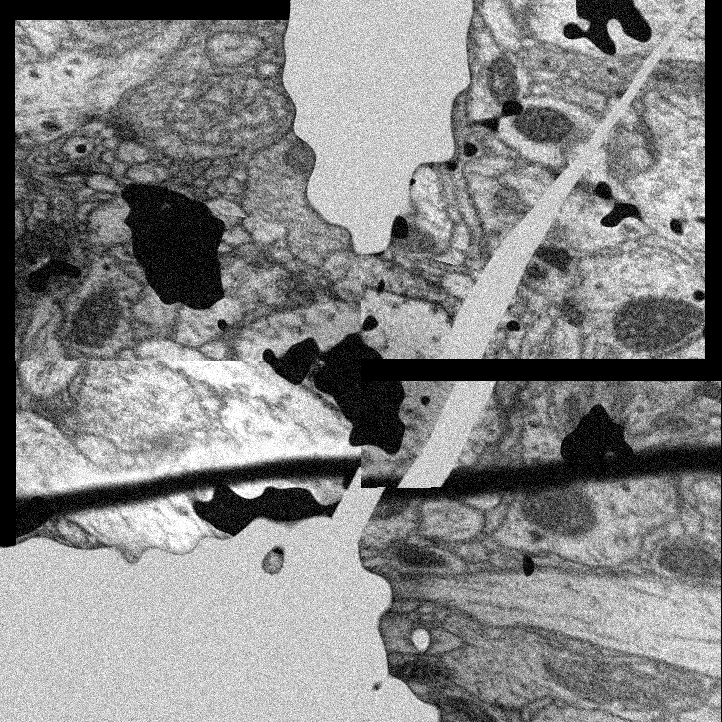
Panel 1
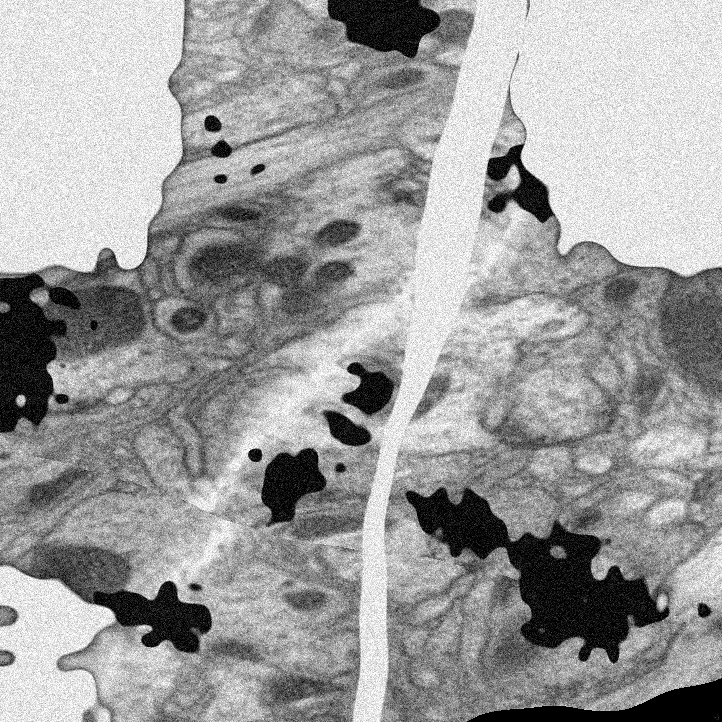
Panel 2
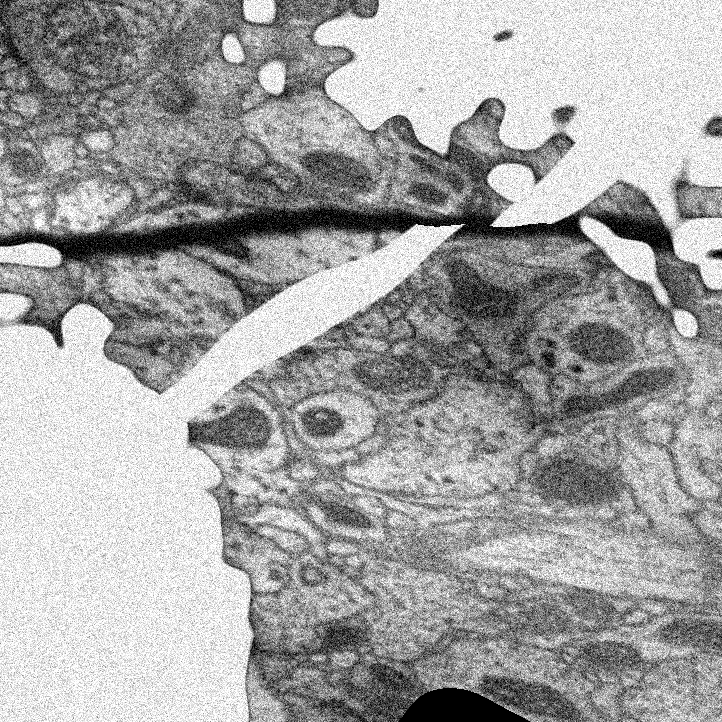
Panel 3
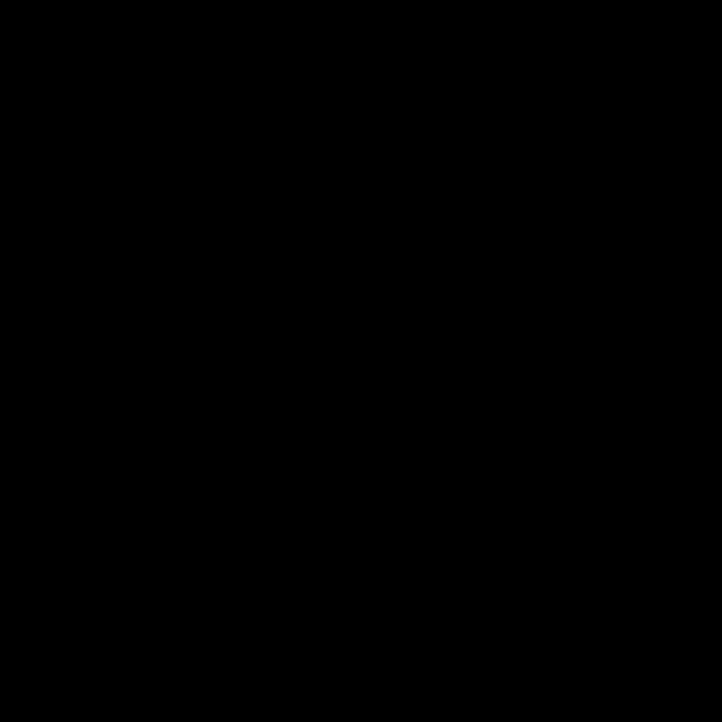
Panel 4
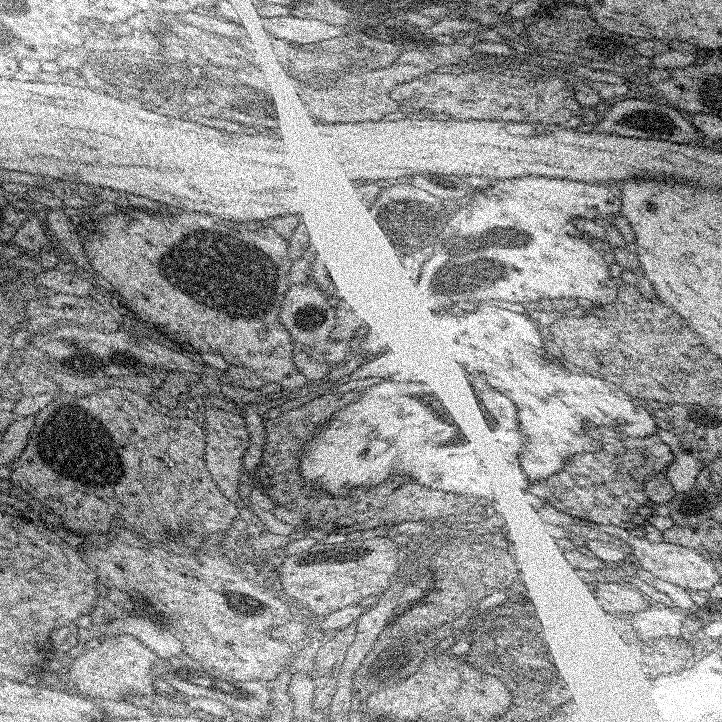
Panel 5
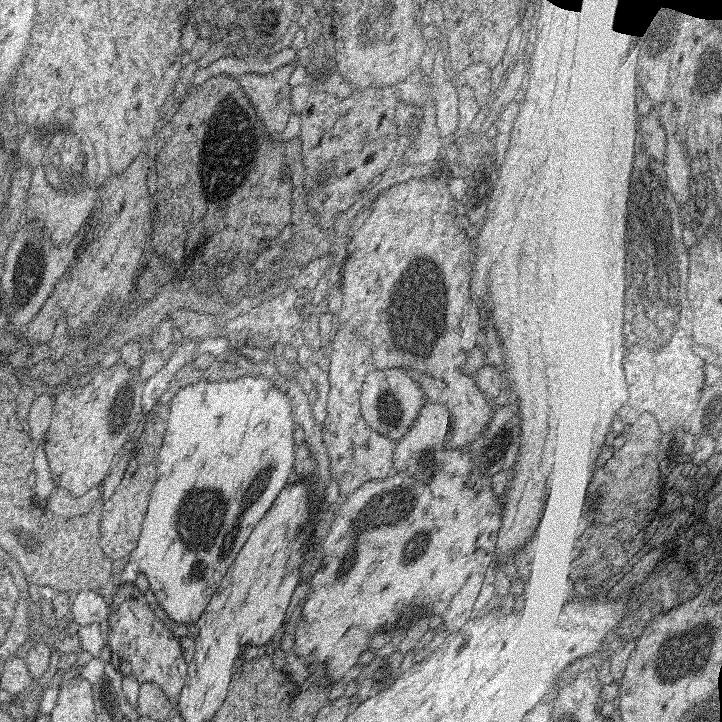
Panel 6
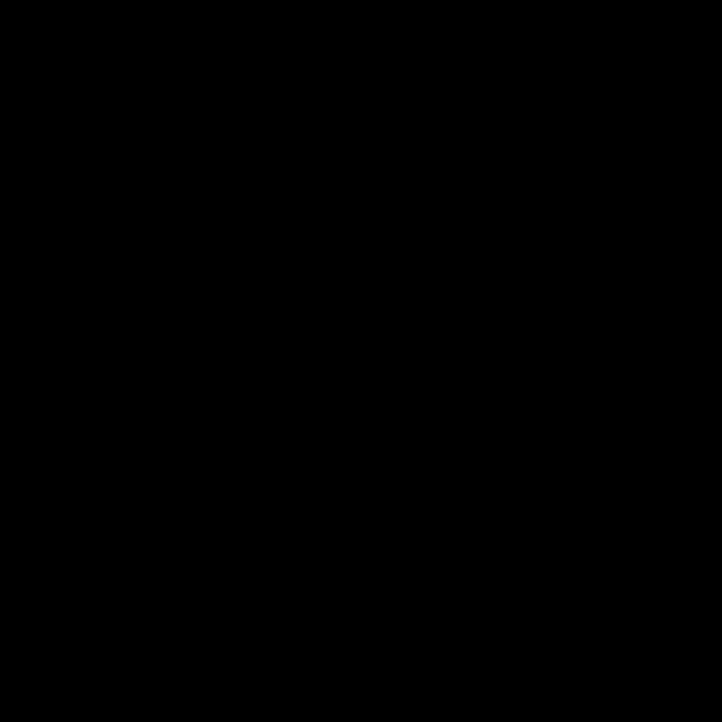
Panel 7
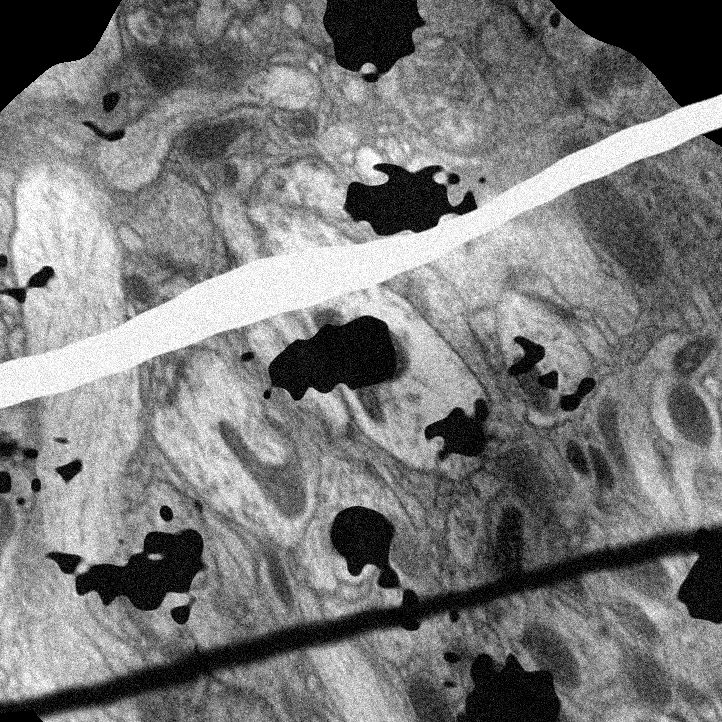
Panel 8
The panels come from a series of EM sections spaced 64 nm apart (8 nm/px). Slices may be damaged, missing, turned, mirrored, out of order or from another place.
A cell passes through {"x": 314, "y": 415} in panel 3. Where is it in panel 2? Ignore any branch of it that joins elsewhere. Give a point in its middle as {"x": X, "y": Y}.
{"x": 184, "y": 320}

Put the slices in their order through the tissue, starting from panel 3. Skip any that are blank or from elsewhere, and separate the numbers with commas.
3, 8, 1, 6, 2, 5

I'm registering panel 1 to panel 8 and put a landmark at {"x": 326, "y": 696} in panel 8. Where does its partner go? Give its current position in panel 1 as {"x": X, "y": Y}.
{"x": 595, "y": 647}

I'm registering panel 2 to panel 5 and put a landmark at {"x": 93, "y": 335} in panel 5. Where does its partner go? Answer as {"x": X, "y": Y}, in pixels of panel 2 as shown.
{"x": 35, "y": 470}

